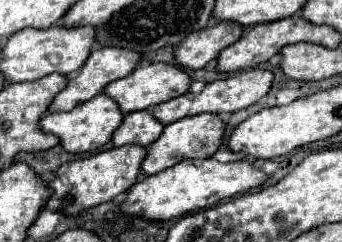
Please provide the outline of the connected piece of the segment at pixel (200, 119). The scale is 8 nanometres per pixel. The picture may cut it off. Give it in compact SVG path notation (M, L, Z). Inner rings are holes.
M212 113L184 117L184 119L176 121L176 123L166 125L162 135L150 147L146 147L146 159L142 161L142 173L144 175L154 175L154 173L160 173L160 171L164 171L168 167L174 167L176 163L180 163L184 159L206 159L206 157L214 155L216 149L220 147L224 127L226 125L218 119L218 115L212 115ZM194 141L202 143L202 147L194 149L192 147Z

